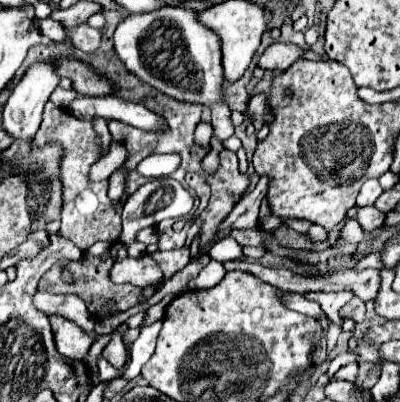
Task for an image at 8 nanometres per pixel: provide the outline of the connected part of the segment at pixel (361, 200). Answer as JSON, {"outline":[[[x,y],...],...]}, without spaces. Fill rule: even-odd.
{"outline":[[[377,179],[365,181],[363,187],[361,187],[361,191],[359,191],[359,195],[357,195],[357,205],[359,205],[359,207],[369,207],[369,205],[373,205],[373,201],[379,197],[379,193],[381,193],[381,189],[379,189]]]}

